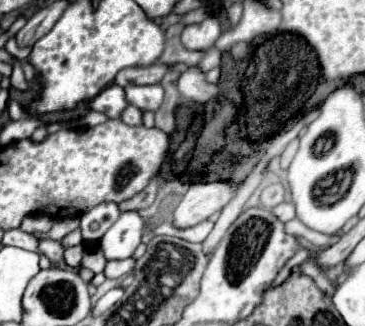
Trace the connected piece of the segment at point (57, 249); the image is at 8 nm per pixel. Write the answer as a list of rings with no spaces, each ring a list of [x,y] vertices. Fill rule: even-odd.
[[[39,239],[39,253],[45,255],[51,263],[55,263],[57,267],[63,267],[63,269],[71,269],[65,265],[63,261],[63,245],[61,241],[55,241],[55,239]]]

